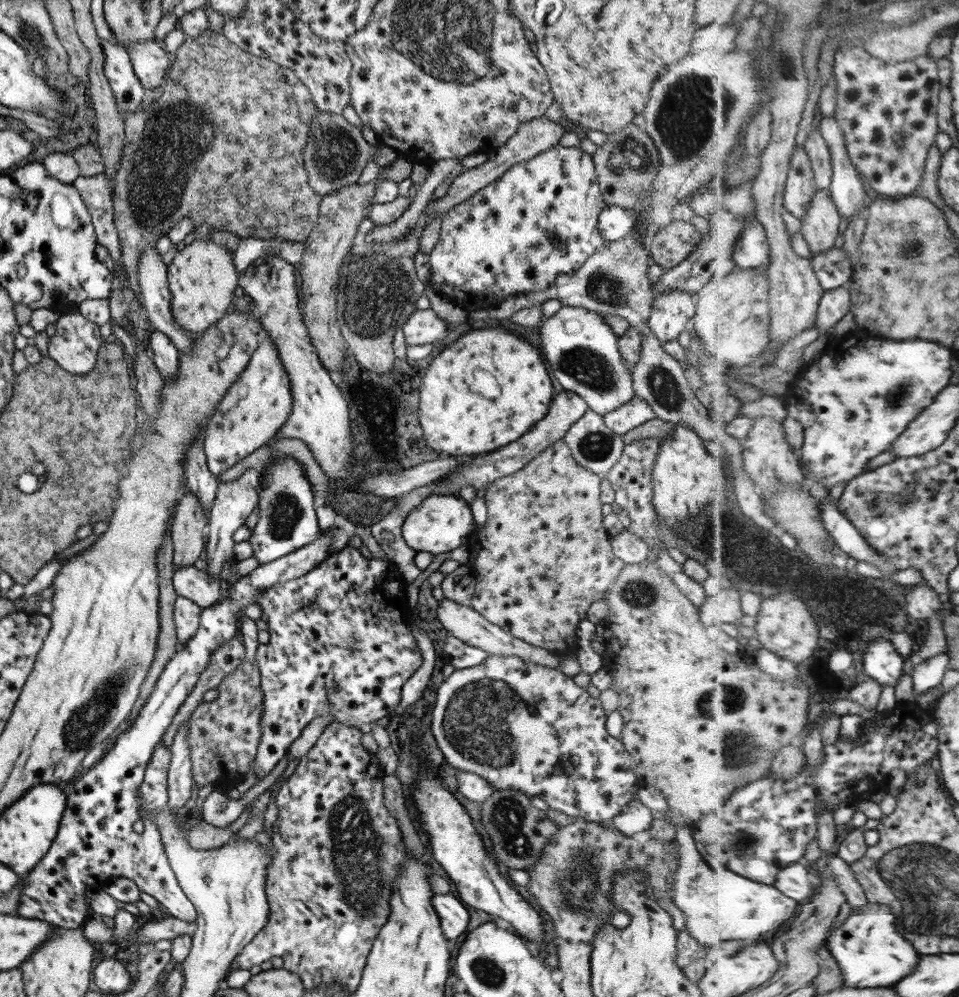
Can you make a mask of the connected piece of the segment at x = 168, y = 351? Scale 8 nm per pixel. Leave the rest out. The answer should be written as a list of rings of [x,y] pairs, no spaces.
[[[155,329],[149,331],[146,344],[153,352],[152,363],[156,366],[165,383],[170,383],[176,377],[178,350],[162,332]]]

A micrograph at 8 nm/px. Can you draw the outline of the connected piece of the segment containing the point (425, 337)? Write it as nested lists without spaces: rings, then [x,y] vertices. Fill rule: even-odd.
[[[415,309],[401,327],[406,346],[433,344],[440,346],[441,339],[446,335],[445,322],[432,309]]]

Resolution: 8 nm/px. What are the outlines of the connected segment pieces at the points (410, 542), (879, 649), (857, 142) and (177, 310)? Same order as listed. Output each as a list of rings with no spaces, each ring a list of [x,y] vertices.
[[[431,494],[409,511],[400,532],[406,546],[416,553],[443,554],[467,544],[470,533],[475,528],[473,521],[472,505],[465,502],[458,494]]]
[[[875,638],[877,642],[869,644],[869,650],[863,658],[864,673],[881,683],[882,686],[893,687],[905,674],[905,660],[907,658],[899,656],[889,638],[880,638],[883,640]]]
[[[865,48],[841,50],[835,53],[834,59],[833,74],[837,78],[835,88],[838,88],[835,118],[845,133],[846,147],[853,164],[876,193],[890,196],[915,195],[919,182],[924,179],[929,151],[937,142],[940,131],[938,110],[943,87],[937,60],[927,54],[913,60],[885,63],[866,52]]]
[[[195,239],[190,244],[183,245],[166,266],[166,273],[171,317],[179,327],[193,334],[199,334],[207,327],[213,326],[225,314],[234,296],[233,290],[237,286],[237,272],[232,265],[232,252],[221,245],[215,245],[211,239],[208,241]]]

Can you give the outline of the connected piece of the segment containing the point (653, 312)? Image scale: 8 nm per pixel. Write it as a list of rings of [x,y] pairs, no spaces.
[[[669,289],[651,298],[647,327],[659,342],[677,340],[694,315],[694,294]]]

